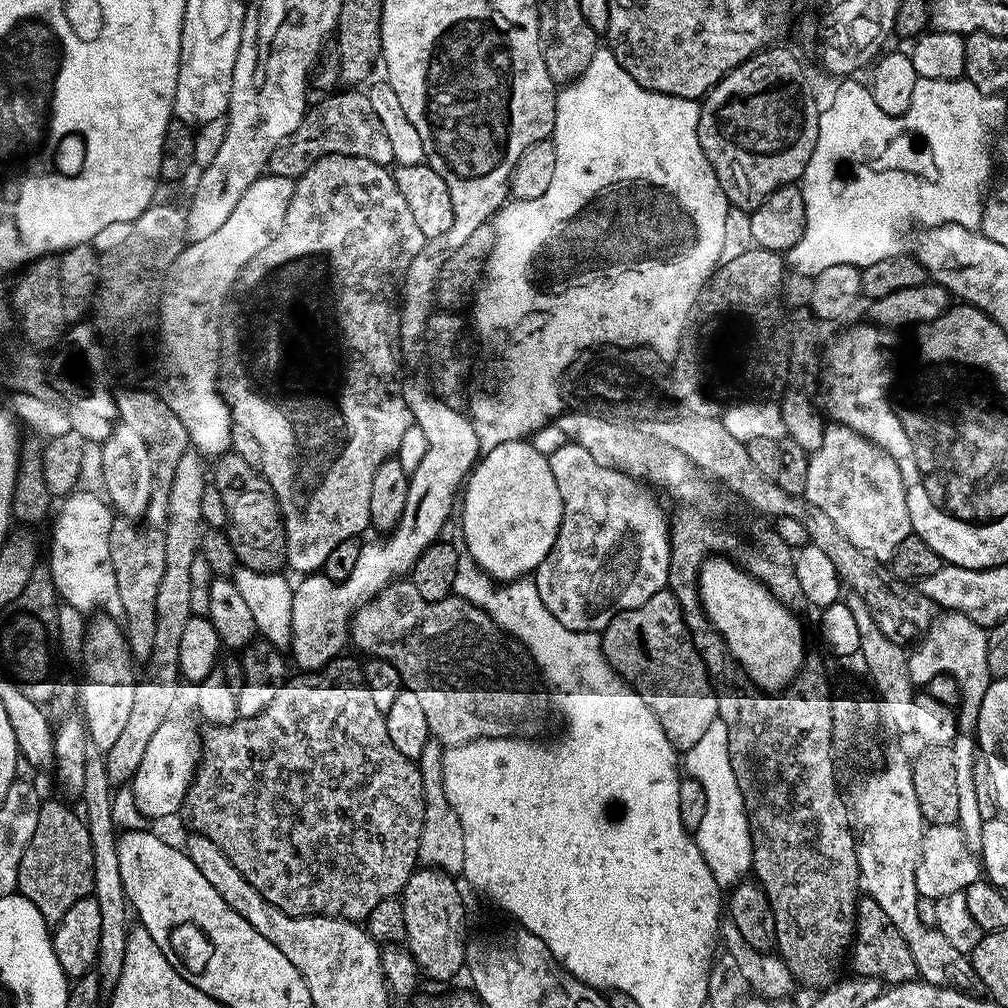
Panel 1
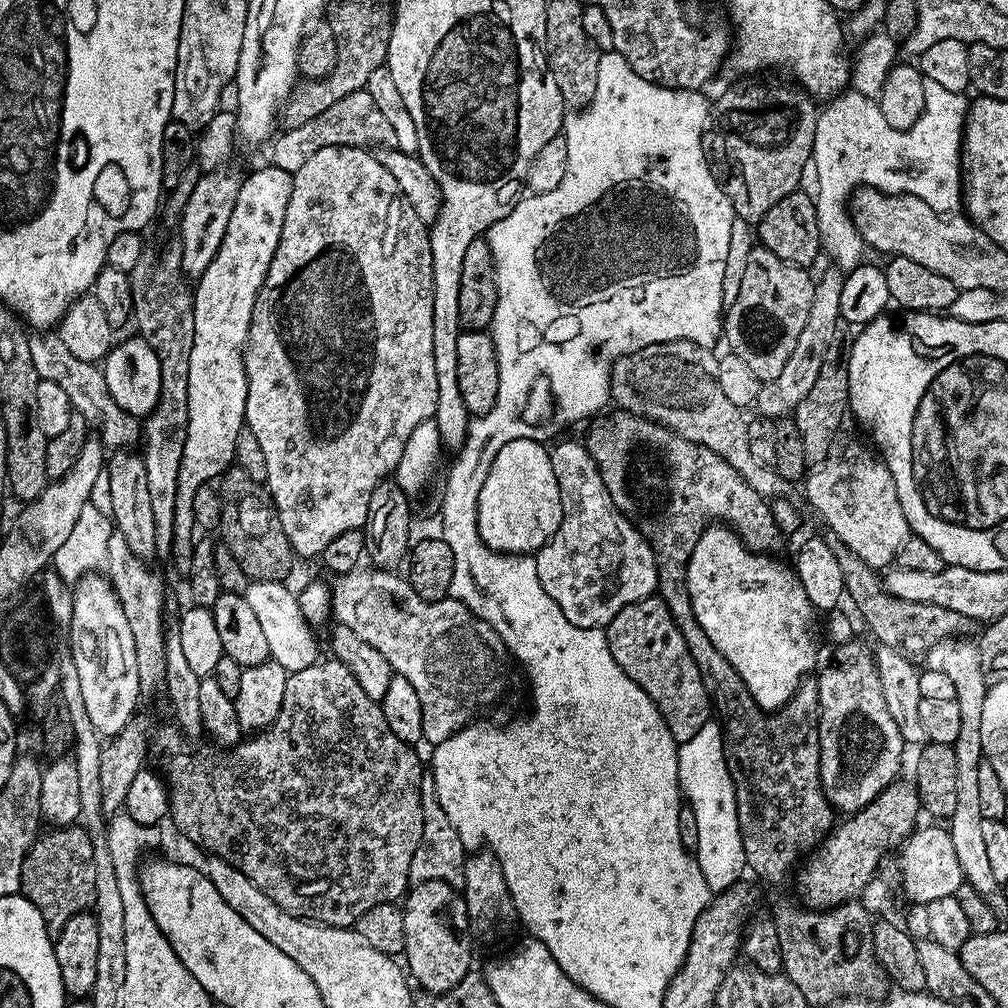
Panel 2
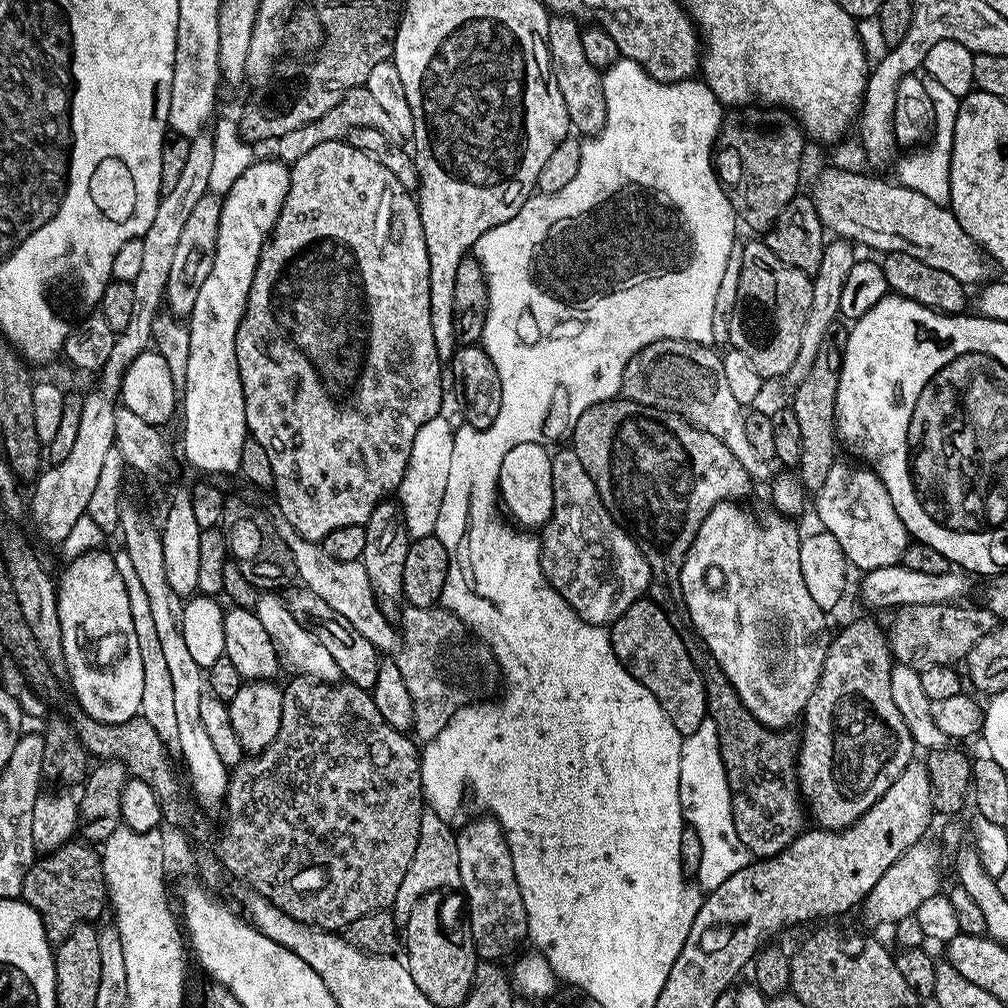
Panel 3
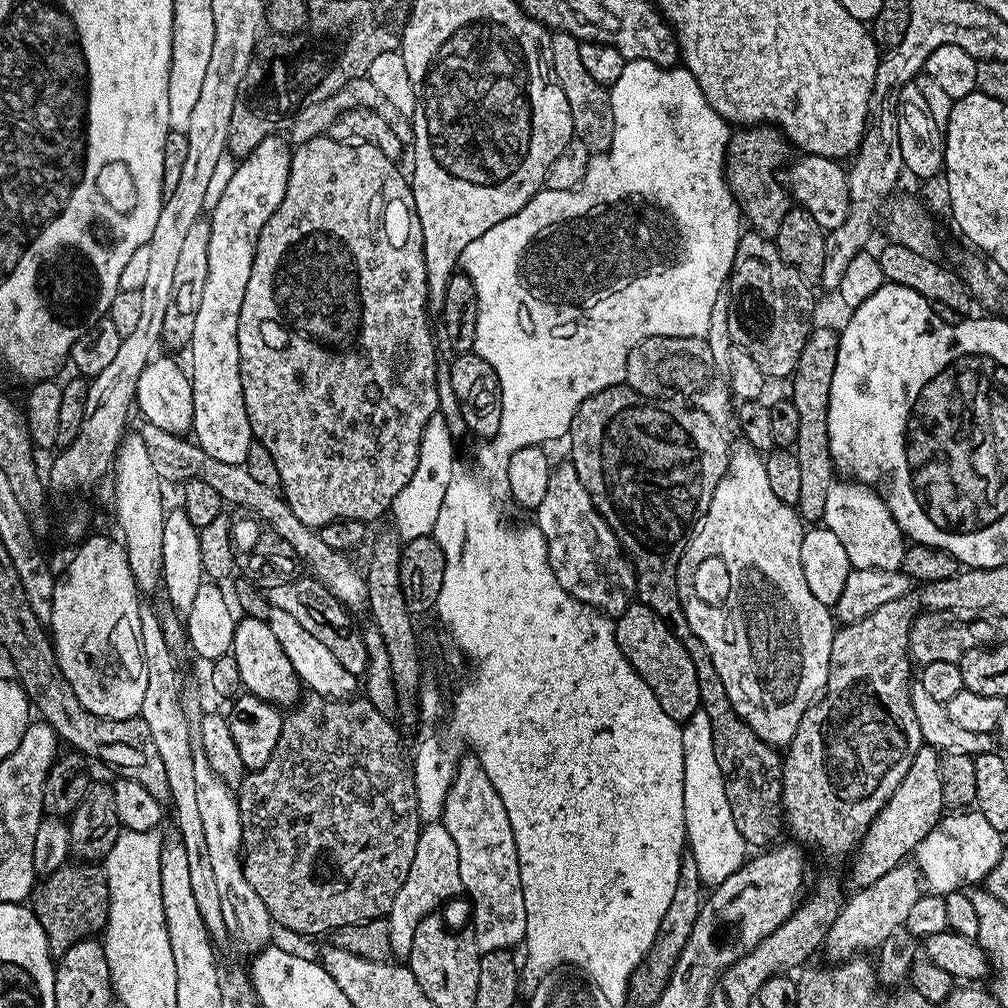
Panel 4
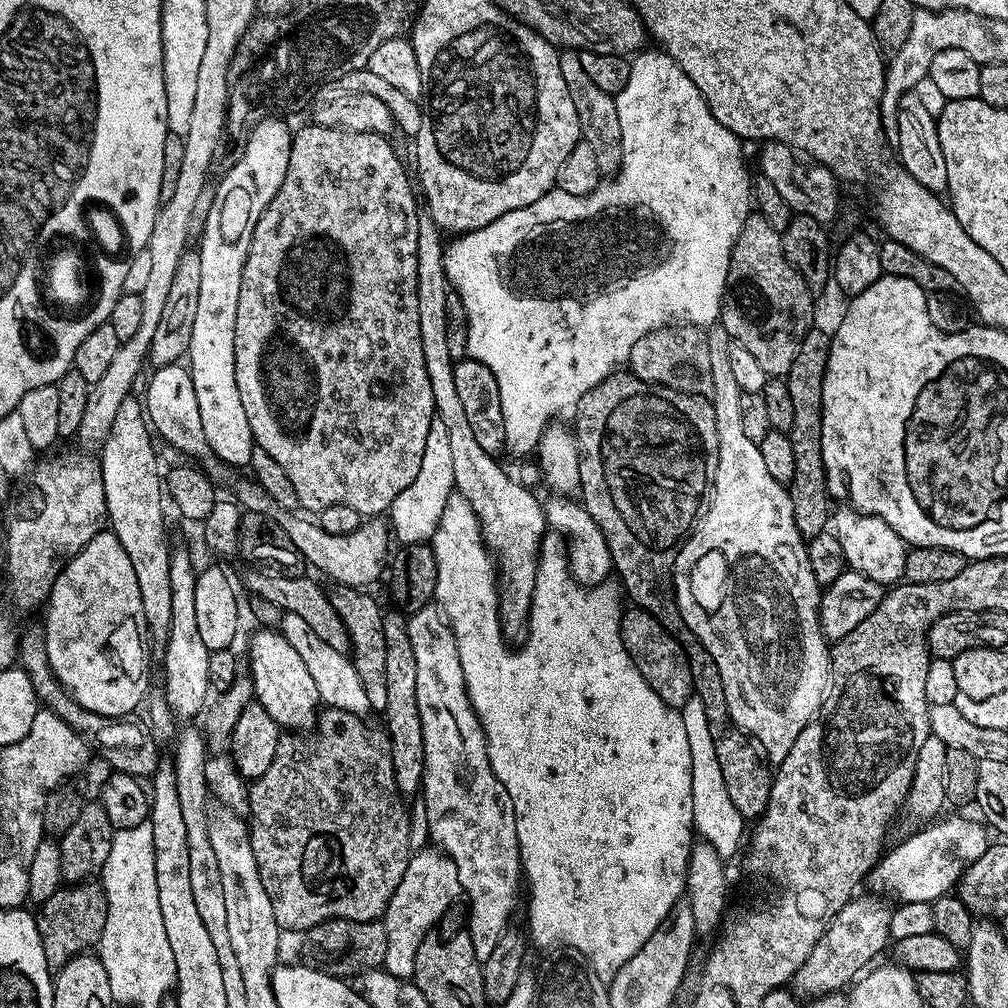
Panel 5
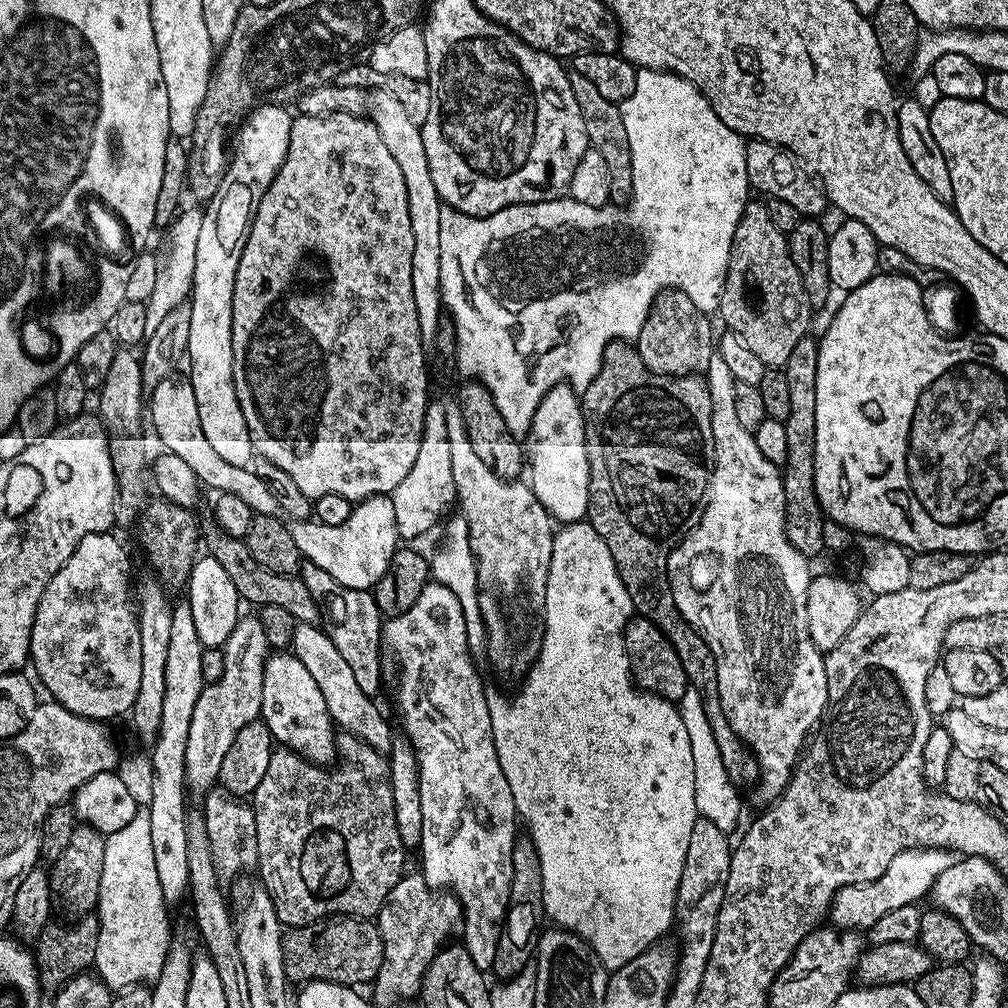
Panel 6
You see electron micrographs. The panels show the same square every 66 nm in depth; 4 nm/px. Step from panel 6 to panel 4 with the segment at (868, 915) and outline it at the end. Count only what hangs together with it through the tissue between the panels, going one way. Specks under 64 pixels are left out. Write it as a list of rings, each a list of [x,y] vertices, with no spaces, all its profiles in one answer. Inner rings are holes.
[[[956,810],[941,816],[936,828],[922,838],[914,853],[923,887],[929,893],[946,897],[965,886],[979,885],[990,870],[998,866],[998,858],[1002,858],[1006,851],[1004,840],[1002,833],[994,830],[994,826],[990,826],[990,822],[975,810]]]

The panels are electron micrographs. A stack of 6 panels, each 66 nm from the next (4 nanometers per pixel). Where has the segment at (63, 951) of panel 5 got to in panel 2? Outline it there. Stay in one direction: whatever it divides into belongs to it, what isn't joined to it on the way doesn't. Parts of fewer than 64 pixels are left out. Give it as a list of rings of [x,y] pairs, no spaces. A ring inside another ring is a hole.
[[[81,826],[53,827],[50,832],[37,835],[22,862],[20,892],[42,914],[48,935],[55,938],[74,918],[74,914],[89,911],[95,902],[94,847]]]

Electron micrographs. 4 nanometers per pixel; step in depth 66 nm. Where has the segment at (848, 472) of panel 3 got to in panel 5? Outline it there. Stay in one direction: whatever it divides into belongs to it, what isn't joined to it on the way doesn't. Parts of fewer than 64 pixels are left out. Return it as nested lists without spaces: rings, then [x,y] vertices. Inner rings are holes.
[[[840,506],[831,513],[830,524],[841,543],[845,565],[851,571],[866,574],[866,578],[874,578],[874,582],[885,586],[904,580],[908,548],[904,539],[893,528],[886,526],[882,518],[863,515],[851,506]]]

